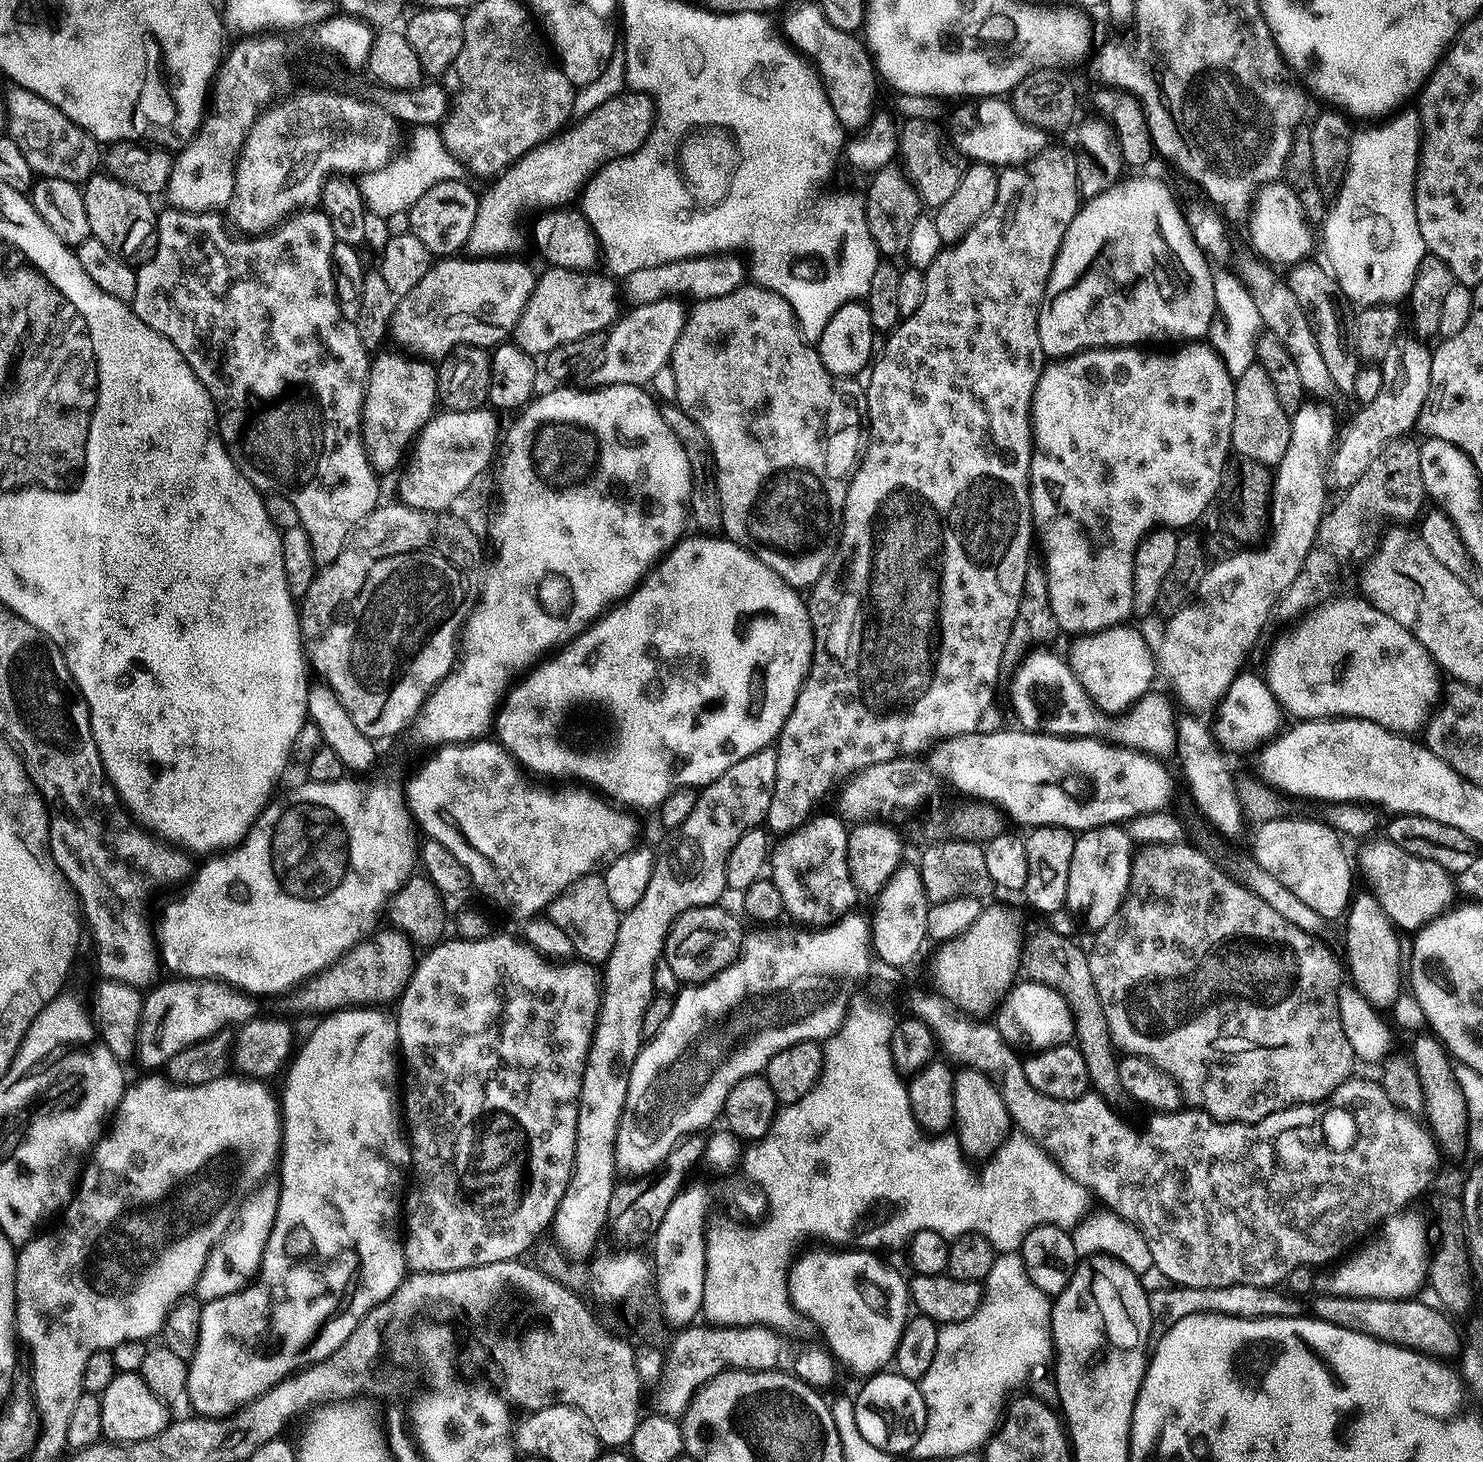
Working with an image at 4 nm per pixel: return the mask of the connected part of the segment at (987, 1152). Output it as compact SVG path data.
M961 1067L955 1073L955 1077L954 1135L960 1141L960 1149L968 1158L973 1158L972 1156L991 1158L996 1155L1000 1145L1008 1139L1010 1129L1013 1127L1012 1119L1008 1117L1006 1110L1006 1102L1002 1102L997 1081L974 1068Z

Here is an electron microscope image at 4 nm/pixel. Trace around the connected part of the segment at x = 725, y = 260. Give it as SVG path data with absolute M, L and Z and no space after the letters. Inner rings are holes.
M717 254L714 256L691 256L685 260L671 260L658 266L646 266L642 270L634 270L622 280L622 296L629 301L629 305L649 304L659 300L669 298L685 298L692 296L693 301L709 300L710 298L720 298L722 294L733 292L735 288L741 287L746 280L746 264L743 259L738 260L734 254Z

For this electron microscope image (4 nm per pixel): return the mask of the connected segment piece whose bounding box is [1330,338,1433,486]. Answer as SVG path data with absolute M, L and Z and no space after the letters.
M1411 339L1399 345L1400 369L1397 370L1396 377L1393 380L1391 377L1390 382L1385 383L1383 392L1378 394L1378 398L1374 398L1374 402L1359 409L1360 413L1352 420L1352 428L1345 432L1343 429L1338 447L1331 453L1330 468L1331 471L1332 468L1336 471L1336 478L1342 486L1354 483L1368 469L1370 462L1380 456L1386 442L1409 435L1412 429L1408 428L1417 427L1420 411L1424 409L1432 385L1433 349L1427 348L1428 344L1423 339Z

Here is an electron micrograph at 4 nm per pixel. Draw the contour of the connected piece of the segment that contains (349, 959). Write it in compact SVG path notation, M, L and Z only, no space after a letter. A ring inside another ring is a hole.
M373 931L331 965L308 976L289 998L289 1006L296 1012L331 1014L353 1006L388 1006L384 1004L399 1001L418 963L418 956L412 953L413 941L404 932L380 931Z

